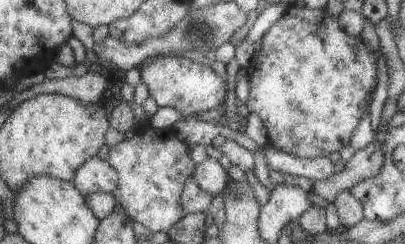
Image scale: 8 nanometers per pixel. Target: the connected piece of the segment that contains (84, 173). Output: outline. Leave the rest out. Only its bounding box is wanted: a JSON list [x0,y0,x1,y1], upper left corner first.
[72,156,118,195]

